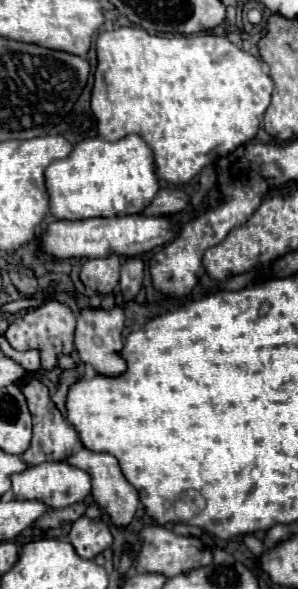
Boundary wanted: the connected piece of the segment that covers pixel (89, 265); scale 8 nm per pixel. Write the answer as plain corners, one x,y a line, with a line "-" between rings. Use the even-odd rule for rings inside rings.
115,254
107,258
87,260
81,268
81,282
99,294
111,294
119,284
119,270
121,260

